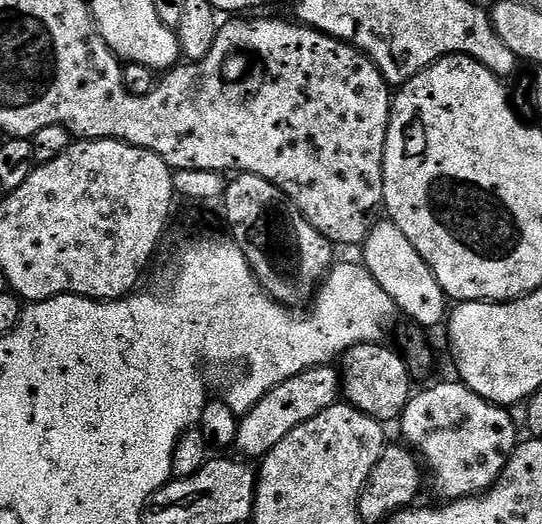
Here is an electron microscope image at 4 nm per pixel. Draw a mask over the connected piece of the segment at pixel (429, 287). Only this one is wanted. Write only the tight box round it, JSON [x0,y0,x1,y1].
[362,219,449,331]

